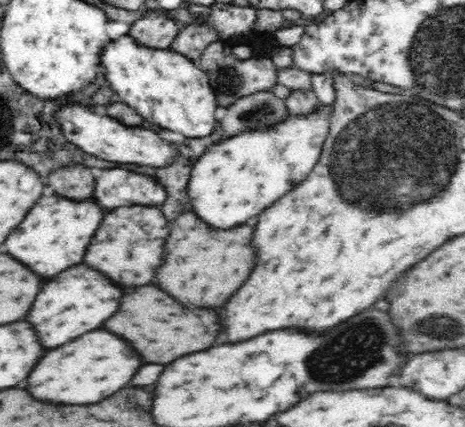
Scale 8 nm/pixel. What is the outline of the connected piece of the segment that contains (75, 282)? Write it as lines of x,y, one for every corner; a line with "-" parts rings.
78,264
62,274
50,278
38,292
26,320
34,326
38,342
44,348
60,346
60,342
68,342
88,330
96,330
104,324
104,318
116,310
116,302
120,302
122,290
116,288
108,278
104,278
100,272

